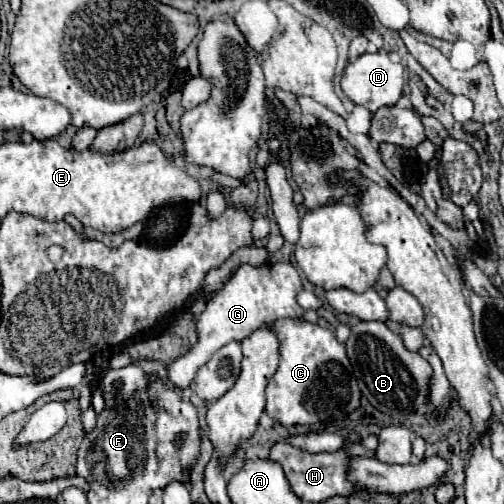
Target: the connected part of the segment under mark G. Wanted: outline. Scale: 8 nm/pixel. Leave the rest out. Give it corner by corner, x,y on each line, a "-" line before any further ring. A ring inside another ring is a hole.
289,262
277,264
241,264
227,284
213,292
207,300
207,308
197,320
197,336
199,342
185,354
175,360
167,370
167,380
179,388
187,388
189,382
195,378
195,372
201,364
205,364
219,348
229,342
241,342
251,332
265,328
269,322
279,318
301,318
303,308
297,304
297,294
303,290
301,276
297,268

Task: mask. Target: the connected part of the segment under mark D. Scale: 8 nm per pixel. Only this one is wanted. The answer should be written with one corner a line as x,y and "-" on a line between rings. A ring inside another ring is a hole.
379,50
377,54
363,54
355,62
349,62
341,80
341,88
349,100
353,100
357,106
365,106
371,112
377,112
383,106
393,106
403,96
405,88
405,76
407,70
403,64
393,62
389,58
389,52

